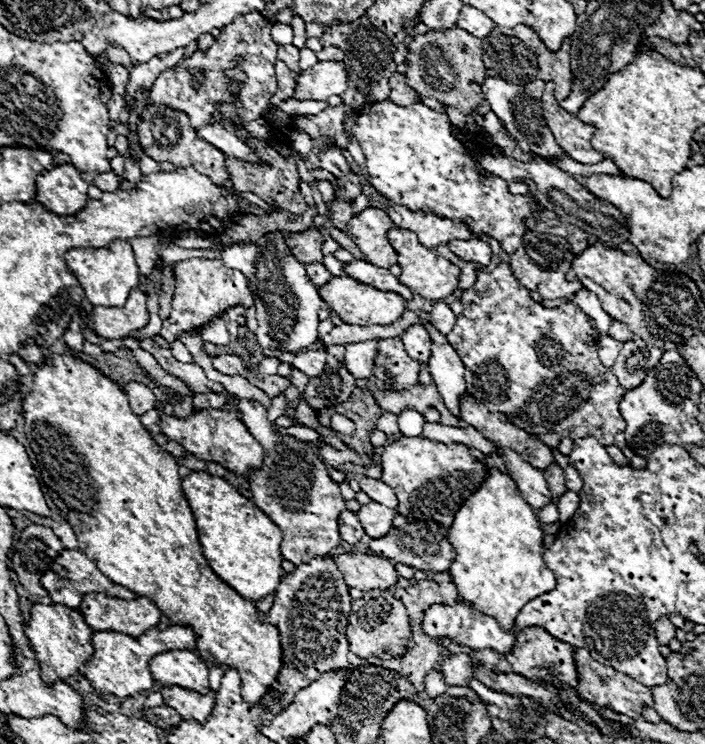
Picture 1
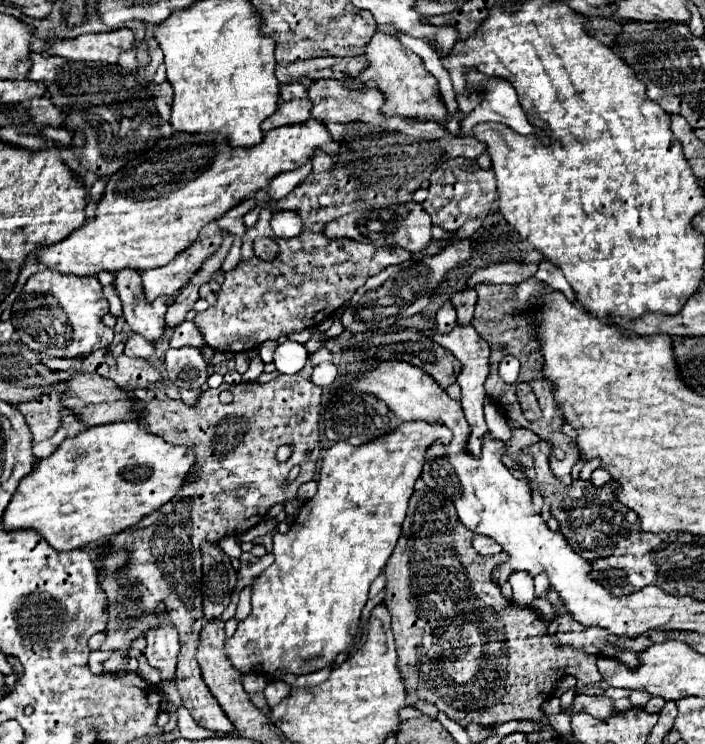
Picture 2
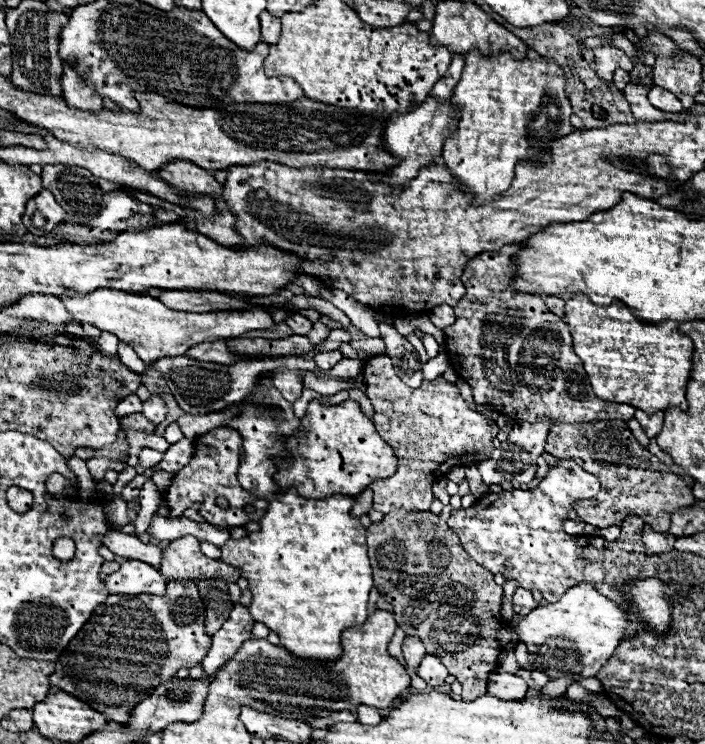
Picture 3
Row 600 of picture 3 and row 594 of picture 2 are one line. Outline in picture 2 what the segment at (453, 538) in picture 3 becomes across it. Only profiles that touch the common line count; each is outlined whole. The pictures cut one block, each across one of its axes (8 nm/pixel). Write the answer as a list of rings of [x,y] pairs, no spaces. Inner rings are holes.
[[[414,492],[400,540],[384,568],[388,578],[384,604],[392,614],[398,670],[406,684],[406,706],[426,700],[462,726],[478,722],[496,728],[510,720],[540,720],[542,702],[550,698],[552,686],[562,676],[570,674],[586,686],[598,686],[602,680],[596,668],[596,656],[572,646],[560,648],[560,644],[548,636],[548,620],[538,616],[532,608],[520,608],[500,594],[490,574],[492,568],[504,560],[504,552],[490,558],[476,554],[472,548],[474,536],[460,524],[454,504],[450,500],[422,502],[422,498],[424,492]]]

